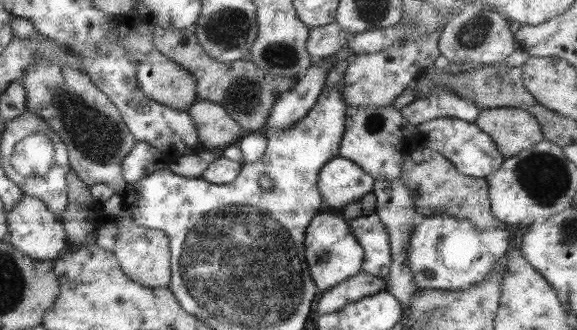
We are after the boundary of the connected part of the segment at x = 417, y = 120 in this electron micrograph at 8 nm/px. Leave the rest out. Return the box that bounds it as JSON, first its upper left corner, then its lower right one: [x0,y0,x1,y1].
[400,89,481,125]

